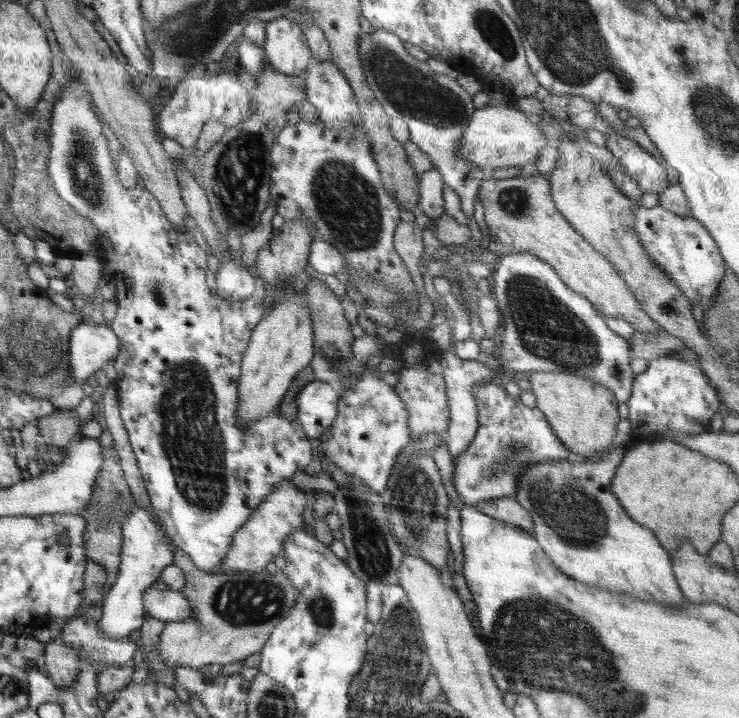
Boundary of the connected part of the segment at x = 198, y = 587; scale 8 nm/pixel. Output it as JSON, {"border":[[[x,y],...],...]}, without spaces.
{"border":[[[174,548],[172,564],[180,567],[185,578],[181,594],[188,602],[190,617],[178,622],[165,623],[160,634],[158,652],[168,668],[188,666],[192,669],[202,669],[209,664],[230,664],[245,660],[251,654],[261,652],[272,635],[274,627],[288,617],[296,601],[296,592],[283,571],[271,576],[266,569],[258,573],[234,572],[231,574],[208,574],[198,569],[182,550]]]}

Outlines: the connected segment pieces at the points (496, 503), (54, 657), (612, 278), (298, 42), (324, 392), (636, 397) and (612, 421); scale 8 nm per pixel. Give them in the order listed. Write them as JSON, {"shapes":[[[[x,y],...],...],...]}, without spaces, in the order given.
{"shapes":[[[[506,496],[506,498],[496,498],[496,500],[484,500],[476,508],[486,516],[504,520],[534,536],[534,521],[532,521],[530,513],[514,497]]],[[[57,637],[46,646],[44,658],[48,674],[60,690],[76,684],[80,674],[80,658],[74,648],[64,647]]],[[[533,174],[529,178],[520,176],[506,180],[495,180],[487,175],[480,183],[477,195],[484,206],[484,218],[493,241],[493,248],[500,258],[508,253],[528,251],[552,266],[552,269],[566,285],[574,292],[585,296],[602,315],[622,318],[622,320],[630,322],[636,332],[660,333],[662,329],[660,325],[640,307],[640,303],[632,291],[626,287],[624,279],[620,277],[620,273],[614,269],[612,263],[602,253],[596,251],[556,209],[547,176]]],[[[287,17],[267,22],[263,47],[268,63],[286,74],[303,76],[312,59],[300,25]]],[[[313,381],[296,397],[297,418],[308,438],[320,438],[338,412],[339,389],[336,385]]],[[[671,353],[649,361],[646,370],[636,374],[630,398],[626,402],[634,444],[654,440],[670,441],[670,436],[674,434],[694,438],[712,430],[712,418],[723,407],[716,390],[709,384],[703,372],[700,366],[692,366]]],[[[533,371],[530,386],[538,407],[546,417],[556,437],[576,456],[589,460],[600,458],[600,451],[612,448],[616,426],[620,420],[618,404],[614,393],[608,387],[587,380],[568,371],[547,373]]]]}

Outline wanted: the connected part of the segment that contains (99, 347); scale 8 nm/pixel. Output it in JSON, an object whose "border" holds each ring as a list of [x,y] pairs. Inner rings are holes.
{"border":[[[83,320],[72,328],[68,340],[68,359],[70,359],[71,378],[62,386],[70,386],[74,383],[88,385],[88,378],[91,378],[97,370],[103,369],[108,362],[114,362],[120,352],[120,337],[107,324],[96,324]]]}

